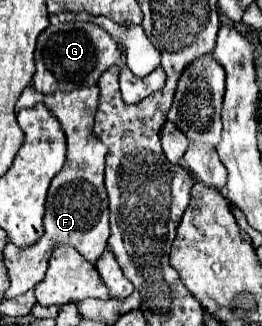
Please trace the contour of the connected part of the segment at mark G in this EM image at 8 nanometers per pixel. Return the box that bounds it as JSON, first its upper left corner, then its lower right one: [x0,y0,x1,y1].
[31,21,121,93]

